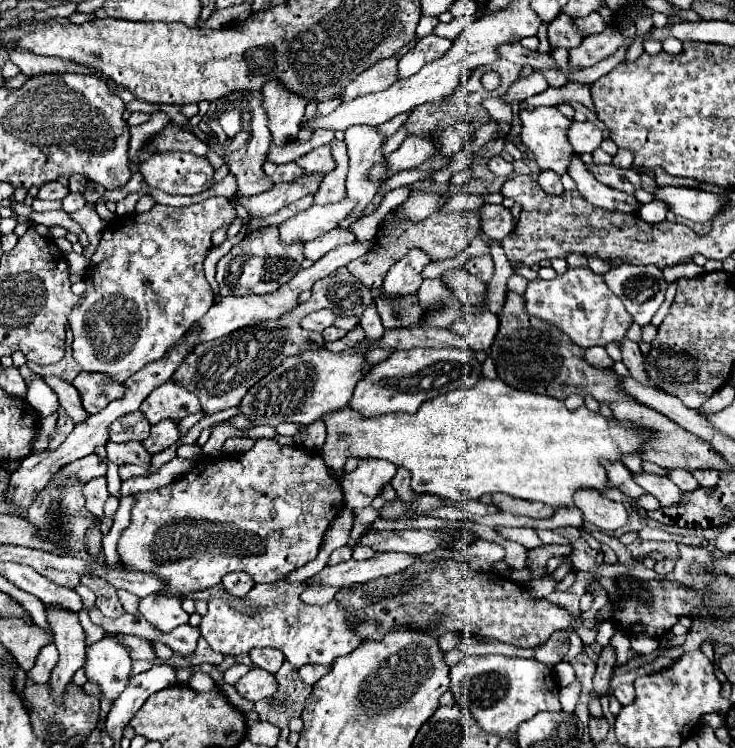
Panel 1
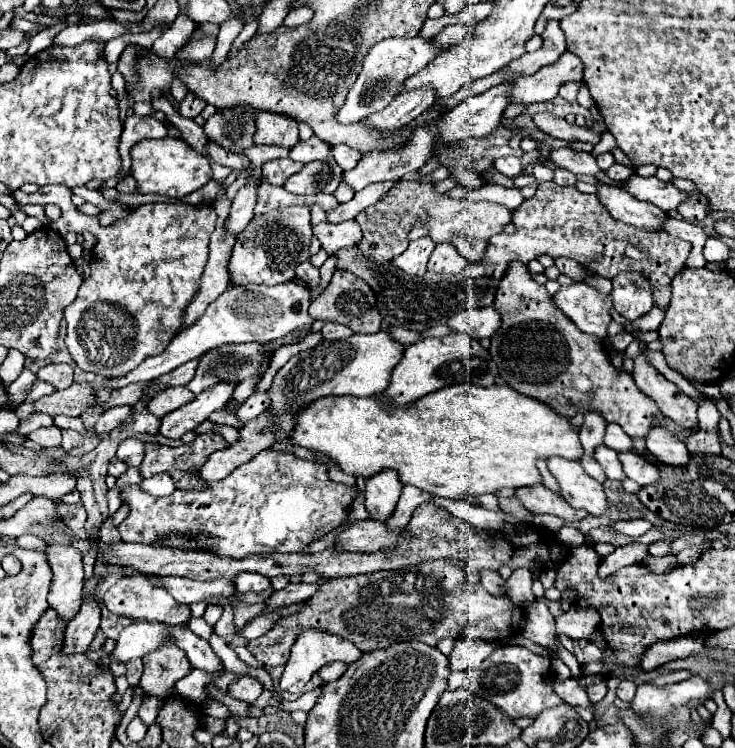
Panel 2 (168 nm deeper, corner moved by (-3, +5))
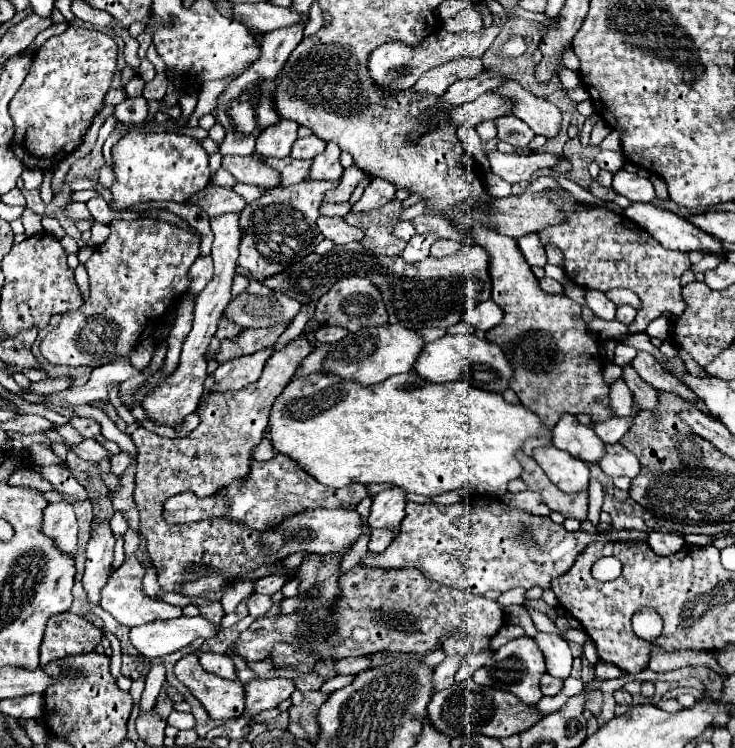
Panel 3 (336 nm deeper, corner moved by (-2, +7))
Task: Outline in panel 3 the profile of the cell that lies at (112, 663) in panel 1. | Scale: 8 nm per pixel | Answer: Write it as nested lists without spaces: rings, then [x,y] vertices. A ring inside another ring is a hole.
[[[182,615],[178,619],[154,621],[154,623],[134,627],[130,629],[130,641],[140,655],[148,659],[156,659],[190,645],[198,637],[208,641],[216,637],[220,631],[222,625],[216,625],[204,619],[202,615],[196,617]]]

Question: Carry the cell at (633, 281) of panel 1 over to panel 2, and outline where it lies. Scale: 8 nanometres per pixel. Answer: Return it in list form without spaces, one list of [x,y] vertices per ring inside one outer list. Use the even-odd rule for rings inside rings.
[[[621,271],[613,279],[611,297],[615,299],[615,311],[625,319],[639,319],[653,307],[653,287],[643,273]]]

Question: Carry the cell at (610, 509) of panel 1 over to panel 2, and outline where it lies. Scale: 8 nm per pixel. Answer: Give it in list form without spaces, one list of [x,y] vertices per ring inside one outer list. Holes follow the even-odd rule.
[[[551,457],[547,459],[547,465],[555,479],[559,481],[561,495],[573,509],[583,509],[589,515],[603,515],[611,509],[603,485],[589,477],[579,465],[579,461]]]

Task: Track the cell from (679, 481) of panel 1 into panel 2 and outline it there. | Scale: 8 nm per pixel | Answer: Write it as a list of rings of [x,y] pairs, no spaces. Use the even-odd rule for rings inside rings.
[[[655,427],[655,431],[647,437],[647,449],[665,465],[689,465],[689,451],[685,443],[679,443],[679,439],[671,439],[671,435],[663,431],[663,427]]]

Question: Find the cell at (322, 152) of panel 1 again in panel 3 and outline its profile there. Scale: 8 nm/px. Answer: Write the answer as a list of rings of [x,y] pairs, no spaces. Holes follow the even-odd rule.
[[[310,135],[310,137],[304,137],[304,139],[296,139],[290,157],[294,157],[294,159],[314,159],[318,153],[324,151],[324,147],[326,147],[326,143],[316,135]]]

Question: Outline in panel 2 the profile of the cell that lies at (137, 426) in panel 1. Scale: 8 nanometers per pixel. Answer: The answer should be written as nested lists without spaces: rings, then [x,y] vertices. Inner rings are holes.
[[[131,405],[111,407],[111,409],[107,409],[107,411],[99,417],[99,421],[97,421],[97,425],[95,425],[95,431],[97,431],[99,435],[103,435],[103,433],[111,433],[113,429],[117,429],[123,421],[131,419],[133,415],[135,415],[135,409],[133,409]]]

